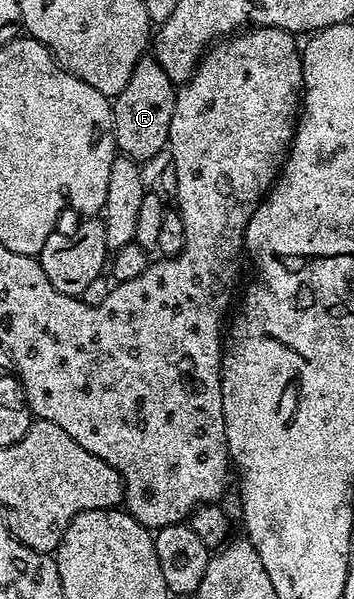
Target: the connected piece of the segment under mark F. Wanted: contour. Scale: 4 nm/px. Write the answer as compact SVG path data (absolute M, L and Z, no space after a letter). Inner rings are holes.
M145 56L134 64L126 88L112 103L112 131L116 137L117 151L123 157L132 158L141 164L147 164L151 158L165 153L170 136L170 116L174 116L174 100L177 83L174 83L162 72L154 56Z

